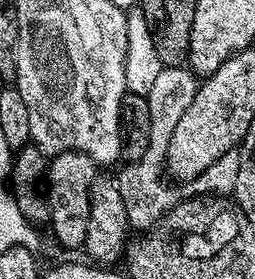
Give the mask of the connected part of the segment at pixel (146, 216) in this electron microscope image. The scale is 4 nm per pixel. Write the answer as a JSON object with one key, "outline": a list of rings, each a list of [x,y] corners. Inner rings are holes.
{"outline":[[[184,65],[162,66],[159,76],[153,81],[147,95],[151,116],[149,146],[134,162],[125,162],[122,170],[115,174],[119,196],[123,196],[129,224],[134,231],[144,232],[151,229],[168,211],[170,194],[166,193],[167,178],[163,173],[165,149],[171,140],[171,132],[175,132],[175,124],[179,124],[179,119],[183,117],[183,112],[187,112],[191,100],[195,100],[198,85],[198,75]]]}

